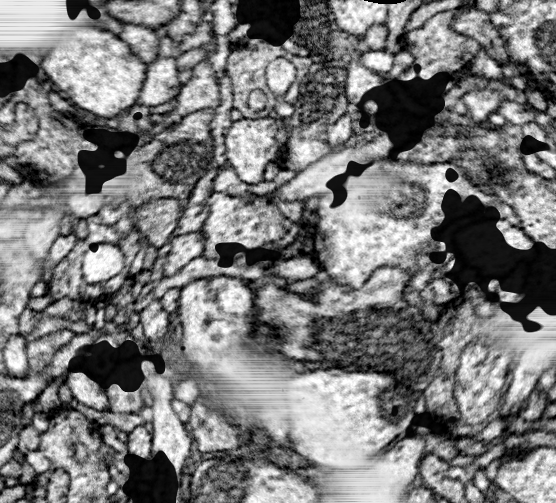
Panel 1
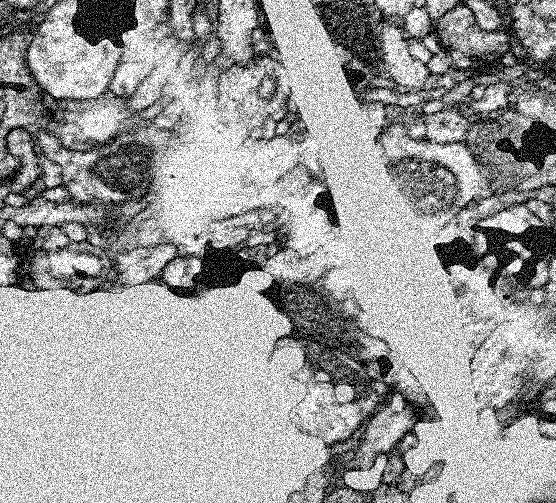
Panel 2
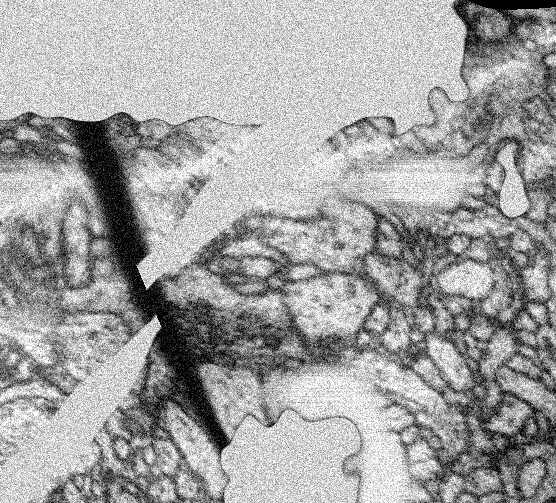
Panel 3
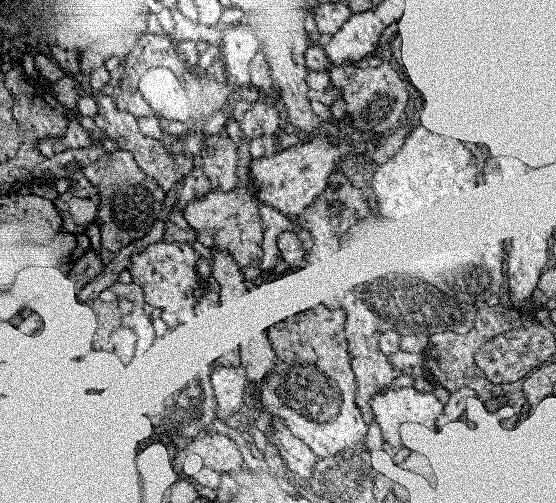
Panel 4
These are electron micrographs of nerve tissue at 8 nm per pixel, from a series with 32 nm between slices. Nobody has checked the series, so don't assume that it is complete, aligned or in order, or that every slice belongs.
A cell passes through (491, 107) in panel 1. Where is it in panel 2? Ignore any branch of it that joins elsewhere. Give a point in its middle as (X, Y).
(494, 97)

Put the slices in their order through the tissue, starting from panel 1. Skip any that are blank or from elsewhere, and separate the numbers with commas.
1, 4, 3, 2

